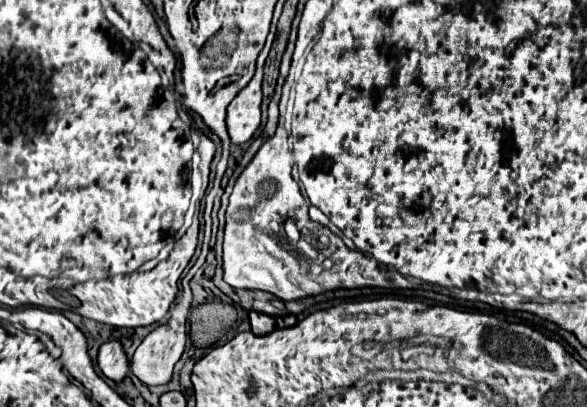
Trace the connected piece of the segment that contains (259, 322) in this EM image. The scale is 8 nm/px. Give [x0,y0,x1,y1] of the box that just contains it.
[249,311,277,335]

